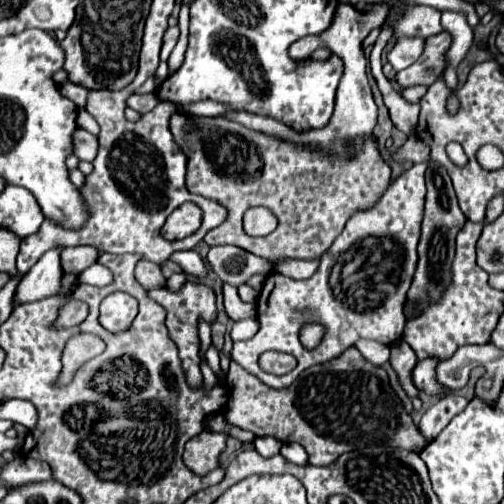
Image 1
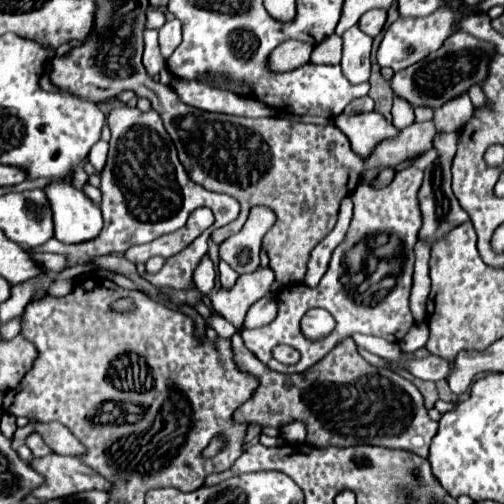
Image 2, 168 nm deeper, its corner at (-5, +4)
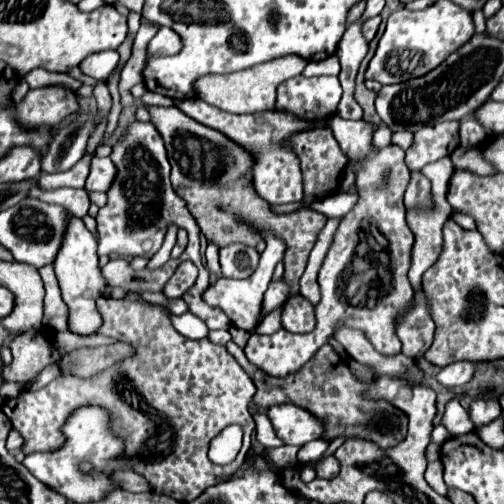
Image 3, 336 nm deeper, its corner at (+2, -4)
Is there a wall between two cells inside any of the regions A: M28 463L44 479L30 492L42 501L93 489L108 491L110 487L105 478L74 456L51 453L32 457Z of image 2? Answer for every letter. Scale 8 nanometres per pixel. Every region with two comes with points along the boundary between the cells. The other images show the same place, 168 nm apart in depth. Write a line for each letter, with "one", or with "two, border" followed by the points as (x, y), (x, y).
A: one

